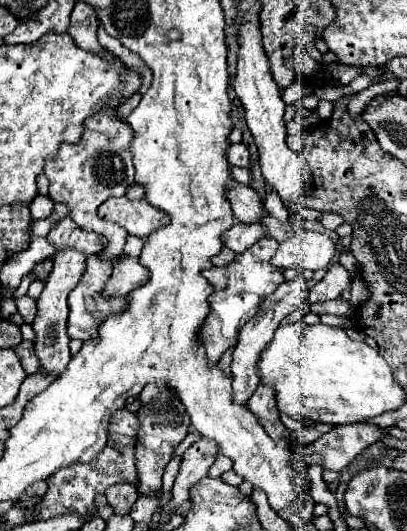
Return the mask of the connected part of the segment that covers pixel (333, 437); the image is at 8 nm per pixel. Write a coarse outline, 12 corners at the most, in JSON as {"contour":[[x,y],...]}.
{"contour":[[368,421],[332,427],[294,451],[294,467],[342,471],[386,427]]}

